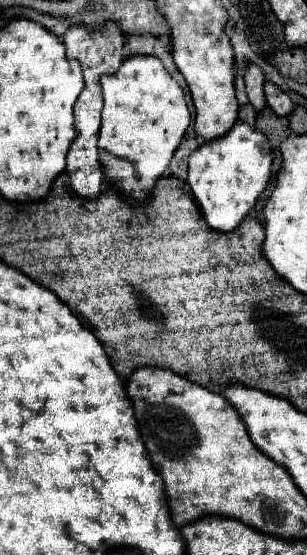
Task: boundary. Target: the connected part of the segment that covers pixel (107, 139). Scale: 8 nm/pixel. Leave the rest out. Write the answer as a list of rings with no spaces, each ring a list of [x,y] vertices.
[[[153,55],[127,57],[121,63],[117,73],[101,77],[101,87],[103,87],[105,105],[103,105],[101,131],[99,131],[99,159],[105,169],[105,179],[115,183],[133,201],[141,201],[147,197],[147,193],[143,193],[143,191],[151,193],[157,177],[161,177],[165,173],[165,169],[169,167],[169,161],[189,127],[191,113],[185,103],[183,89],[165,71],[163,63],[159,59],[155,59]]]

